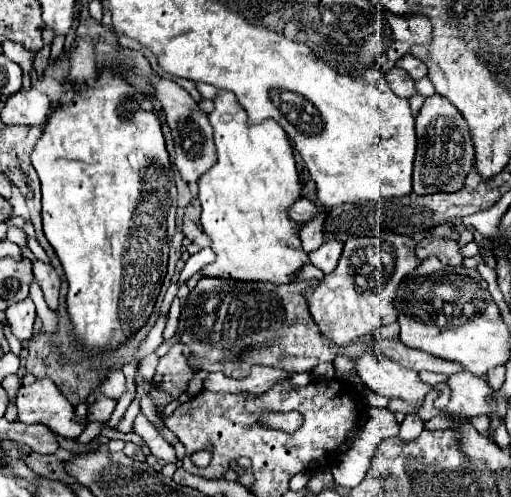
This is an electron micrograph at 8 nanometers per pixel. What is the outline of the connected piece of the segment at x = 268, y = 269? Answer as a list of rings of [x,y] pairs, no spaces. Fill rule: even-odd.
[[[218,91],[214,97],[214,111],[208,115],[210,125],[214,129],[214,145],[216,145],[216,163],[198,179],[198,201],[202,205],[200,225],[204,233],[212,239],[210,247],[216,253],[216,261],[206,265],[202,273],[206,277],[224,277],[224,279],[244,279],[244,281],[270,281],[270,283],[288,283],[292,275],[308,261],[304,253],[298,233],[294,229],[294,221],[288,219],[286,209],[292,199],[300,197],[300,179],[294,161],[294,149],[282,131],[282,127],[274,119],[266,119],[262,123],[252,123],[246,111],[236,101],[234,93]]]

